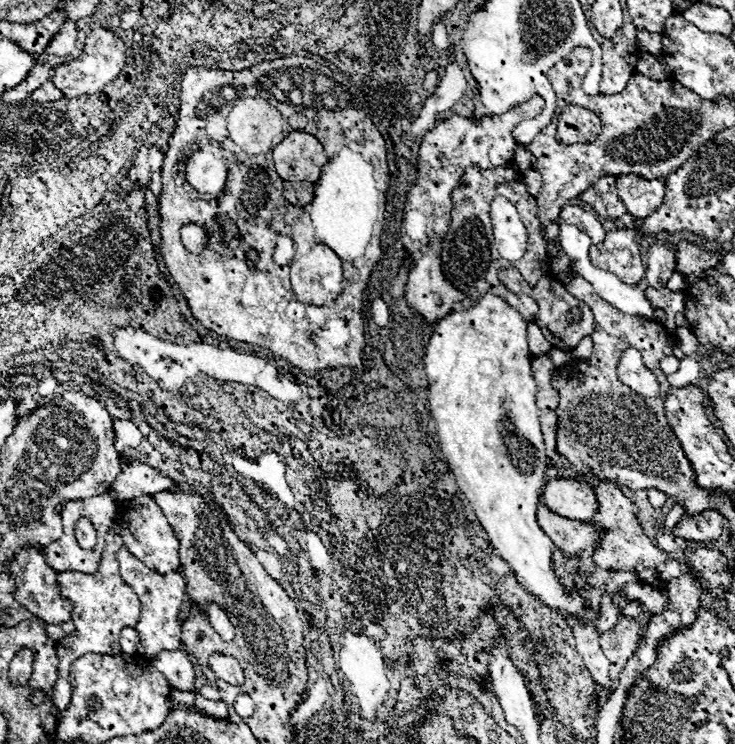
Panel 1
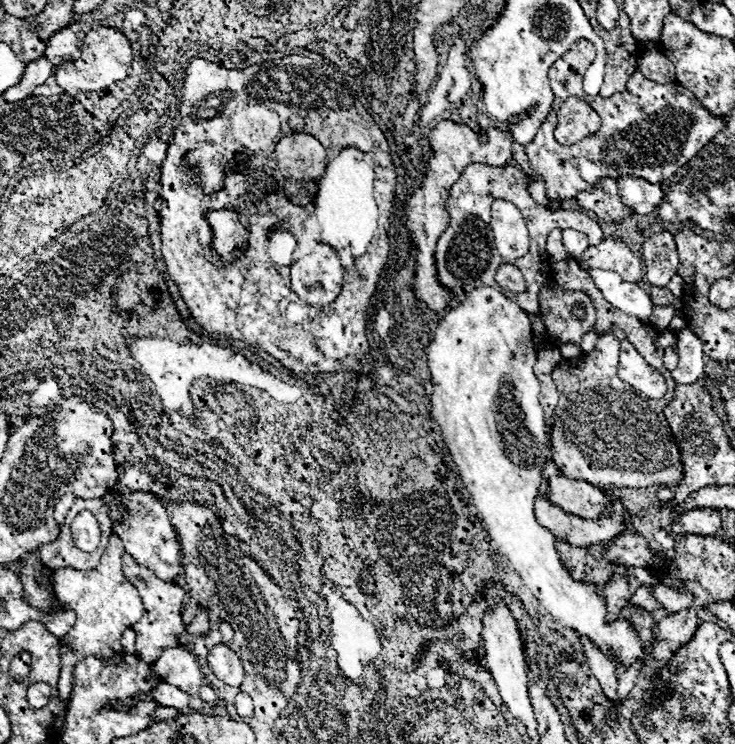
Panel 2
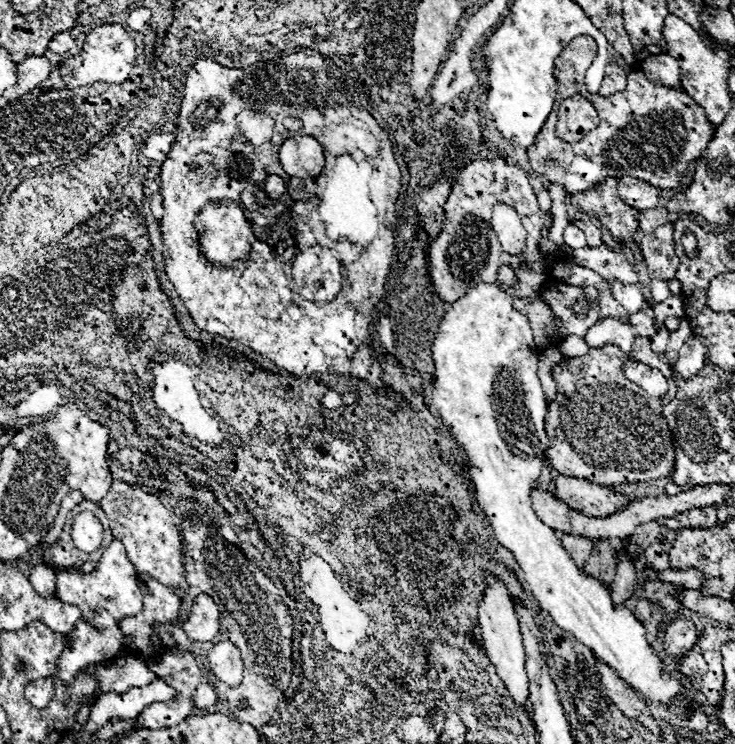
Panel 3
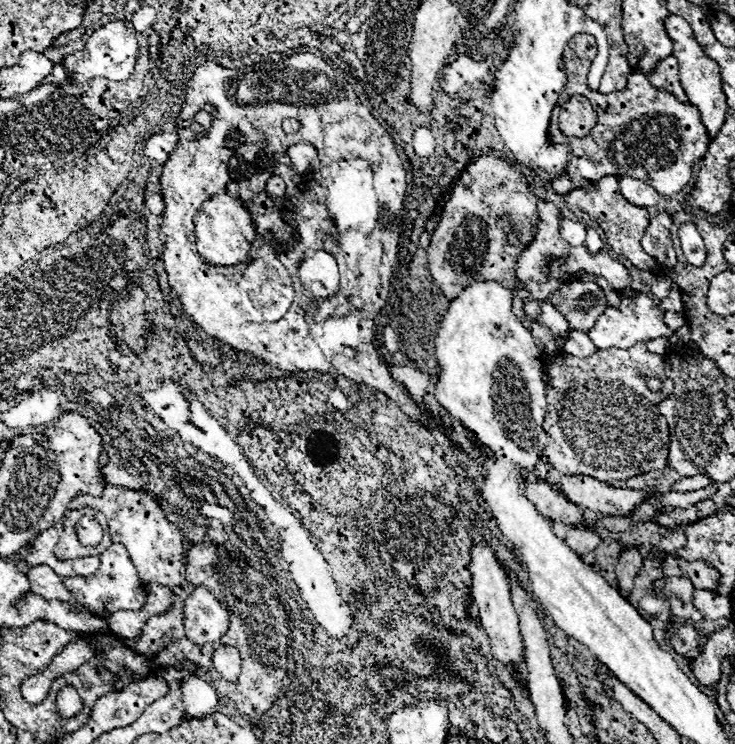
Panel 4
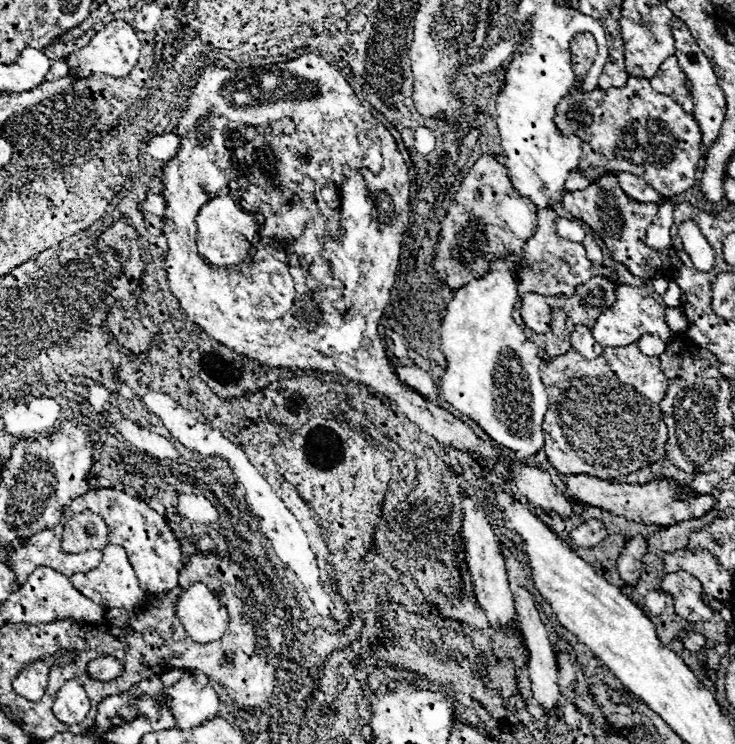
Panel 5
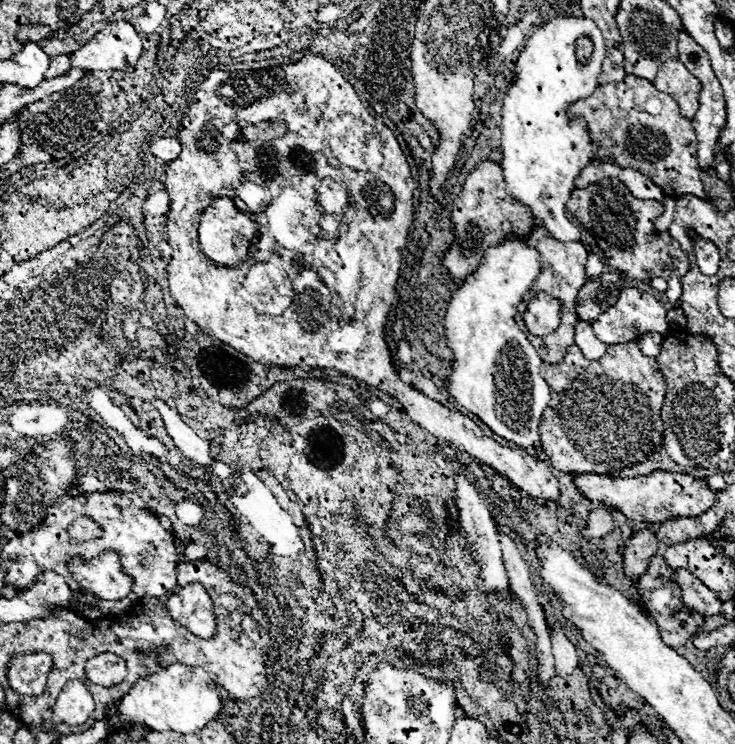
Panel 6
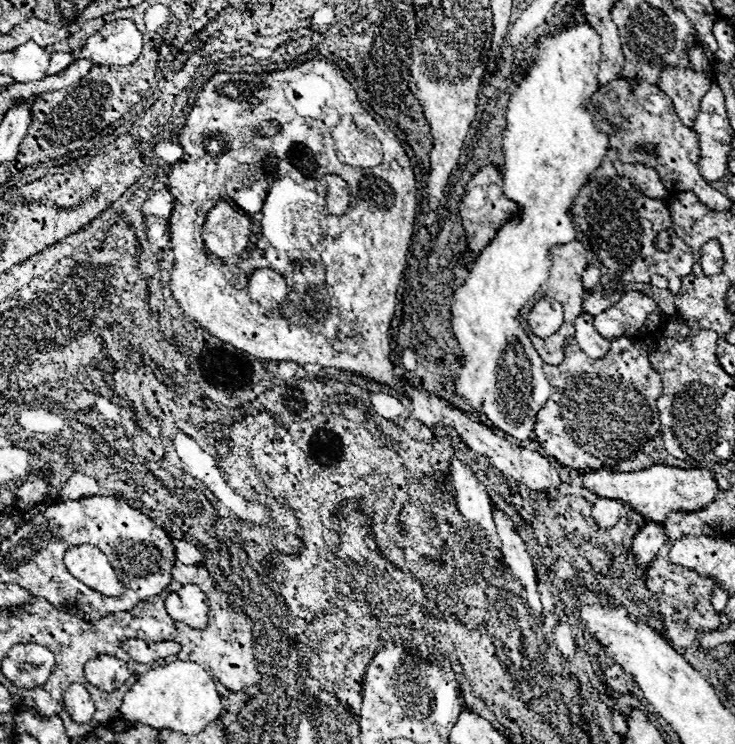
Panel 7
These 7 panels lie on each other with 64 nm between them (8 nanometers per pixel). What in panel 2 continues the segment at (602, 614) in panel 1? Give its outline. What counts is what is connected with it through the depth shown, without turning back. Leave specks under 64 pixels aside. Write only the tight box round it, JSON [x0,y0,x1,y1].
[602,576,630,622]

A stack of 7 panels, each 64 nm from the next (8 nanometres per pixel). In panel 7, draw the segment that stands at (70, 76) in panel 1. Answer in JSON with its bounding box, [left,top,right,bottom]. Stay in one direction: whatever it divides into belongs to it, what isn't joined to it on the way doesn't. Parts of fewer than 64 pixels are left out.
[80,20,142,66]

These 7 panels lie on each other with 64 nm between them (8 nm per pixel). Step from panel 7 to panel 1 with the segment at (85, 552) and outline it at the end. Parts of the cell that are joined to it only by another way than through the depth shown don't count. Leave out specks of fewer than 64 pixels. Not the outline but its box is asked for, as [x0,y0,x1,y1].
[50,524,140,716]

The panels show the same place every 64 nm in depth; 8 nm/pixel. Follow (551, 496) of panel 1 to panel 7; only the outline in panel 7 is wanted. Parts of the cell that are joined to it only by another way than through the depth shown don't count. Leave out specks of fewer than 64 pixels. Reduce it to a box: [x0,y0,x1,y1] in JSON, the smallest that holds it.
[584,464,718,522]

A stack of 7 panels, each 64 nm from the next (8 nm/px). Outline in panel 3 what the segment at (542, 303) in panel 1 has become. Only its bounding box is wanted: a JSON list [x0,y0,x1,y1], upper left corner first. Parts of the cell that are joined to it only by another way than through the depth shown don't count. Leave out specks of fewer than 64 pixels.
[498,266,598,336]

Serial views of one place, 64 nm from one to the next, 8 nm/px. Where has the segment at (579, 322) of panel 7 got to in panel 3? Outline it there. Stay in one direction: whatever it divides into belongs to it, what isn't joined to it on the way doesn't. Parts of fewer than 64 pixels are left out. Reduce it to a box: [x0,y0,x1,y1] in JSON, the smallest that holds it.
[560,336,590,356]

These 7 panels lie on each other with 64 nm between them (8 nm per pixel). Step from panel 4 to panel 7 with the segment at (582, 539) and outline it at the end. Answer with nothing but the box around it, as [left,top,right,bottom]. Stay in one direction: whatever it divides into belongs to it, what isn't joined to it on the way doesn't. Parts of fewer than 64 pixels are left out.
[592,498,622,528]

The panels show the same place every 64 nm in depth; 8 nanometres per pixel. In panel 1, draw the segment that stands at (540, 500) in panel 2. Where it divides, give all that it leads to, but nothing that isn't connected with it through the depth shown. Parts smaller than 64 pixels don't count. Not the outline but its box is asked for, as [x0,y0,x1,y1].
[538,502,598,558]

